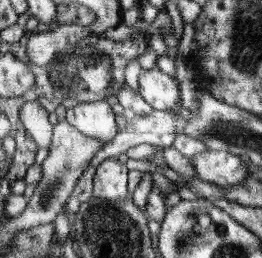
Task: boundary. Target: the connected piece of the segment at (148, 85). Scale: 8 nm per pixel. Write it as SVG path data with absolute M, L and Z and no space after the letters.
M158 68L142 70L139 86L140 95L154 110L169 112L181 99L181 91L172 76Z

